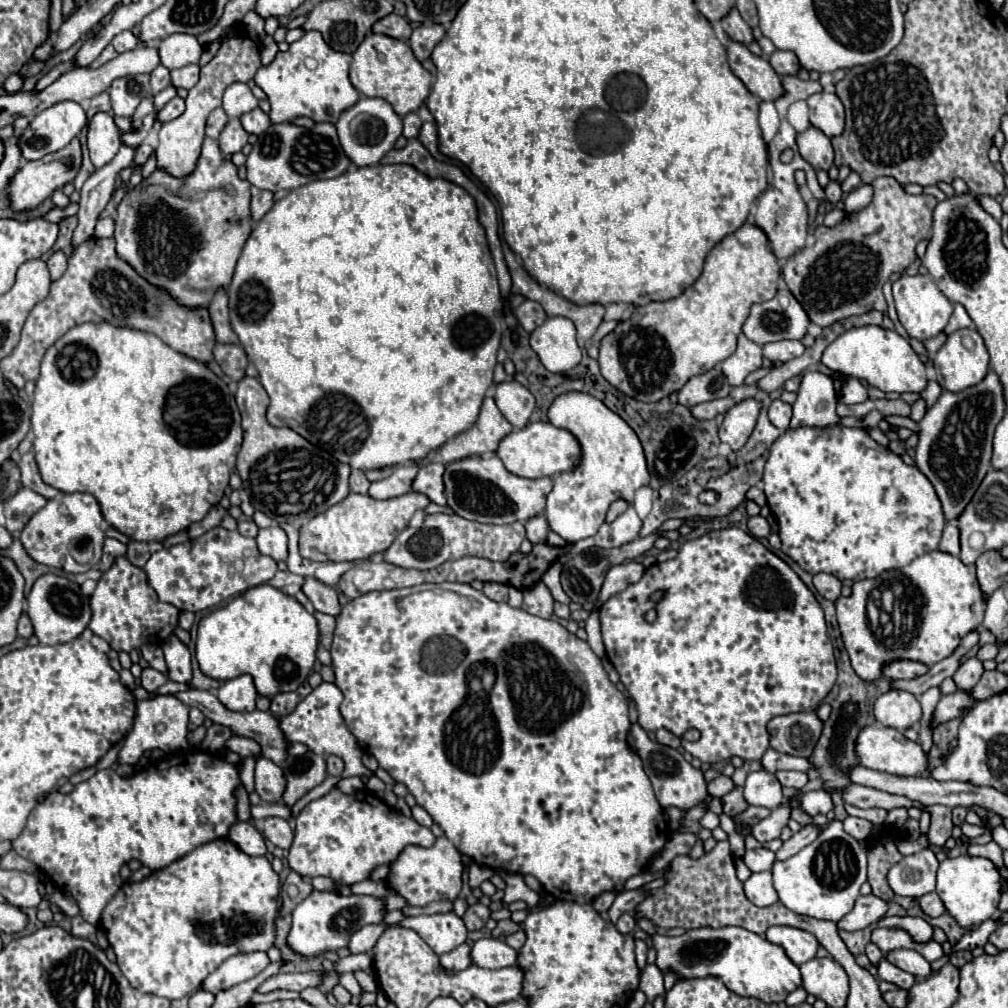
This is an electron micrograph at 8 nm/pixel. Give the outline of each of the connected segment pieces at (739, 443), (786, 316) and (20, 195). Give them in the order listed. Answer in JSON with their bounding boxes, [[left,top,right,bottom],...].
[[719,397,761,451],[743,289,809,345],[7,139,81,213]]

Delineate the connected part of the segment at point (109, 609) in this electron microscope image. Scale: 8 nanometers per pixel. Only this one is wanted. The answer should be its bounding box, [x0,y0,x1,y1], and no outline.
[89,557,179,651]

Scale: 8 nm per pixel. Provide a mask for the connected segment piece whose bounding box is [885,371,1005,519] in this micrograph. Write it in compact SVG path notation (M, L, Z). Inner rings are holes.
M989 371L985 375L985 379L973 387L967 387L959 393L949 393L943 391L941 397L937 399L937 403L927 409L925 417L921 421L913 421L911 417L888 416L885 419L892 425L897 427L907 427L911 431L917 433L919 443L915 447L915 461L919 471L933 483L939 501L943 505L943 513L947 519L955 519L957 513L963 513L965 505L971 501L973 493L977 491L977 487L981 485L983 477L989 471L991 465L991 441L993 441L993 431L997 427L997 423L1003 419L1005 415L1005 399L1003 399L1003 389L999 383L999 377Z

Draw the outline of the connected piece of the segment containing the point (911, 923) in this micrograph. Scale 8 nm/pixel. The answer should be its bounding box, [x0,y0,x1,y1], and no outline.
[877,915,933,943]

